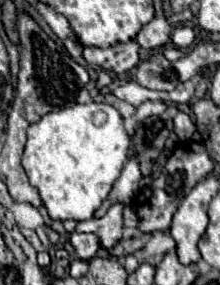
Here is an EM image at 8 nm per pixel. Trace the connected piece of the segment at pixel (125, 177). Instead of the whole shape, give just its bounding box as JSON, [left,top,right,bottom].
[94,151,140,217]

